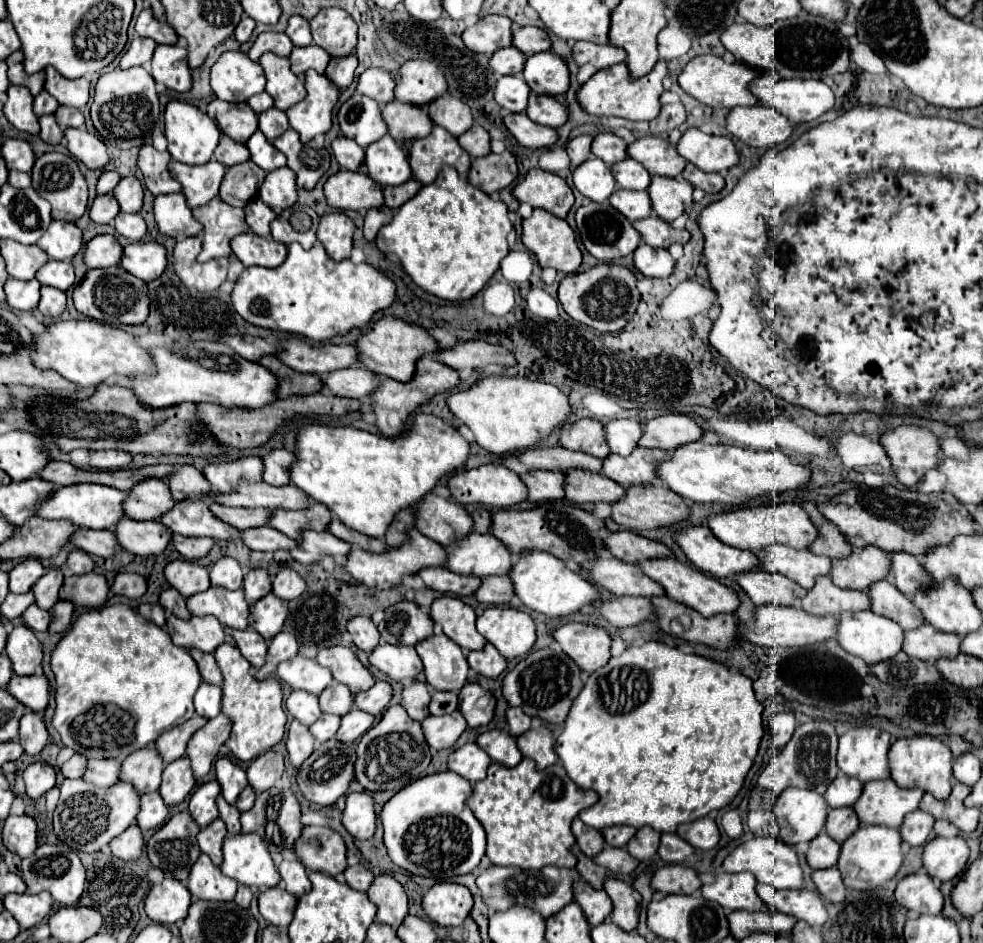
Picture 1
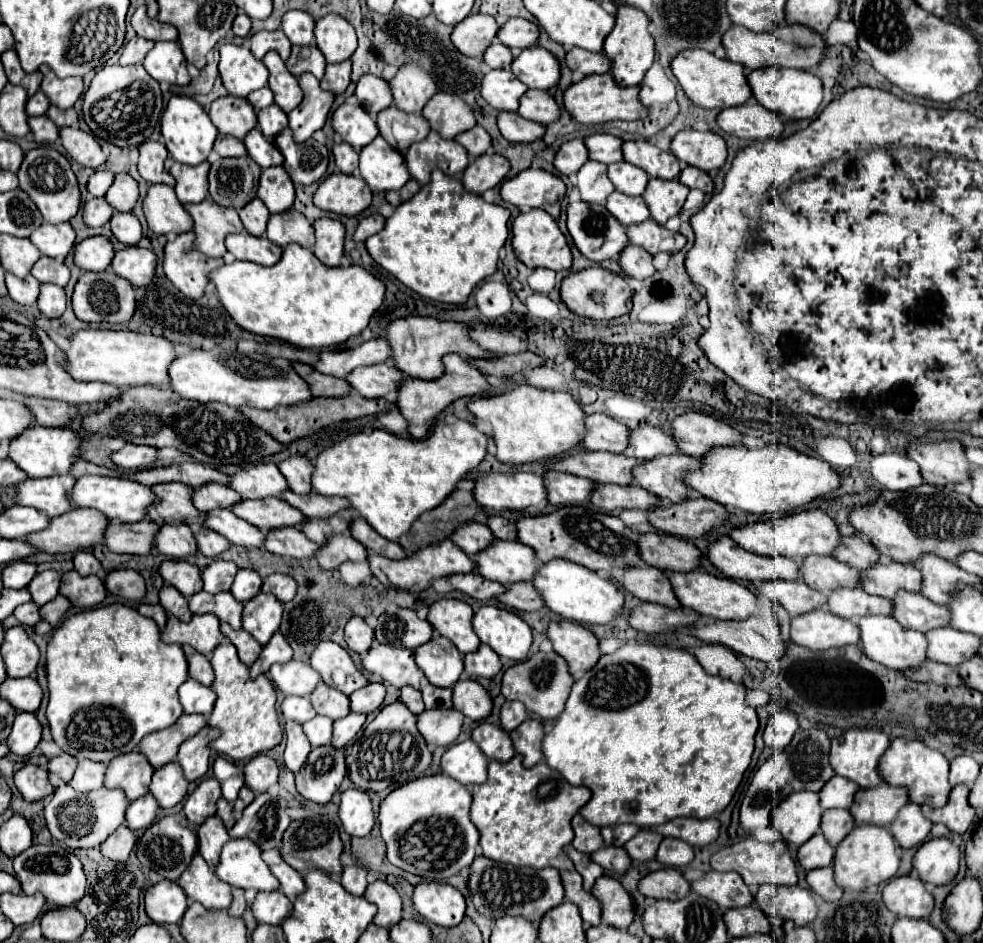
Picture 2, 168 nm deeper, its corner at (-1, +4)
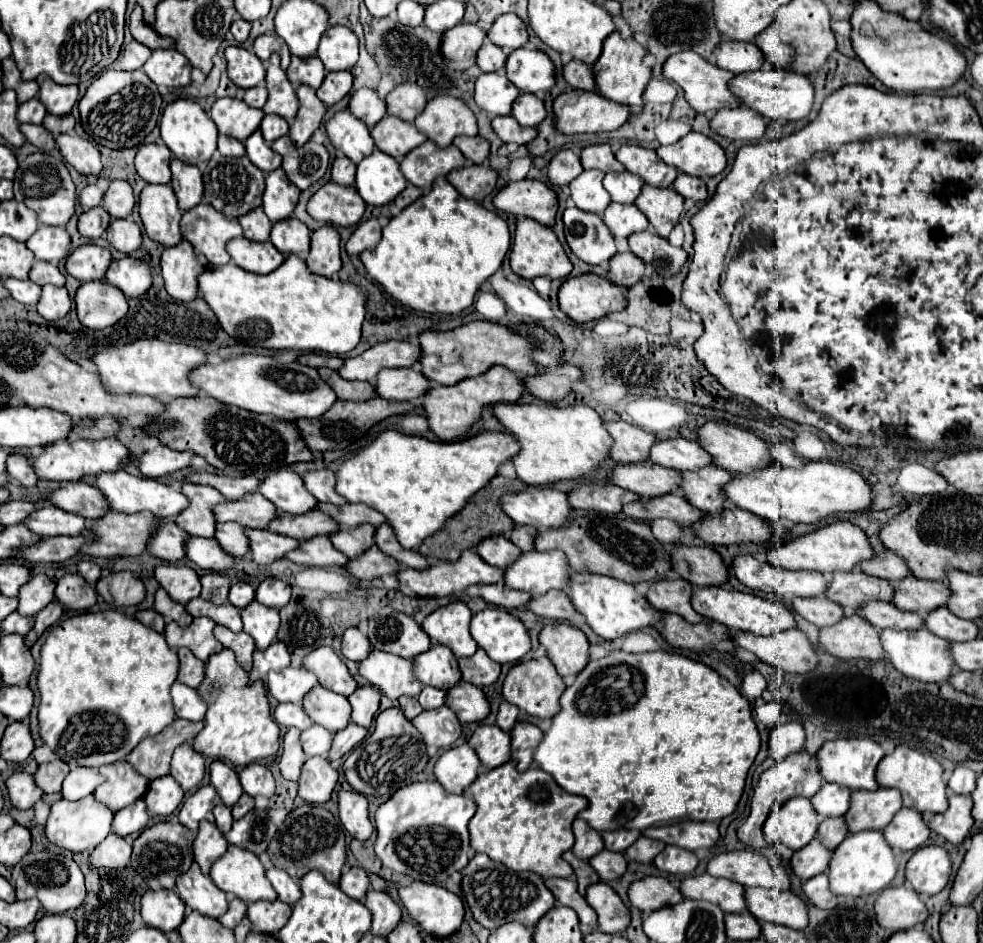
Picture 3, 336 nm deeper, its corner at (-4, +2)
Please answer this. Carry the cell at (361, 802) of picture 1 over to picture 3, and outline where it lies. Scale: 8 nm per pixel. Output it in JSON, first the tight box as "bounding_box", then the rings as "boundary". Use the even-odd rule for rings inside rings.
{"bounding_box":[339,791,375,841],"boundary":[[[339,791],[339,819],[343,827],[359,841],[365,841],[375,831],[369,821],[367,799],[357,791]]]}

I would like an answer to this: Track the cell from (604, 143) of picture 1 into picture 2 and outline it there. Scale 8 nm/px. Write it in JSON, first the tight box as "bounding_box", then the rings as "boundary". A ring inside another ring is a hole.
{"bounding_box":[584,133,622,163],"boundary":[[[594,133],[590,137],[584,139],[586,147],[588,147],[588,155],[594,161],[600,163],[616,163],[622,161],[622,139],[608,135],[608,133]]]}

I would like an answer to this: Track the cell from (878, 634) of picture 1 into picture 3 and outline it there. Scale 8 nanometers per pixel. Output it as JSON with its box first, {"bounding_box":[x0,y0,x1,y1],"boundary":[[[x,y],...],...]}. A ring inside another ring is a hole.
{"bounding_box":[881,629,955,683],"boundary":[[[885,629],[881,633],[881,645],[887,653],[887,659],[893,663],[897,671],[901,671],[905,677],[925,681],[925,683],[945,683],[953,671],[955,671],[955,661],[949,655],[949,641],[933,635],[927,629],[919,631],[895,631],[895,629]]]}

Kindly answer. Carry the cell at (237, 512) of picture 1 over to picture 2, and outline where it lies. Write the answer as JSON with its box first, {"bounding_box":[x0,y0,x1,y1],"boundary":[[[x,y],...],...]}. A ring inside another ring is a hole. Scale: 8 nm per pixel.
{"bounding_box":[230,497,306,531],"boundary":[[[280,497],[242,499],[230,509],[236,517],[242,517],[244,521],[248,521],[250,525],[254,525],[262,531],[270,531],[270,529],[284,527],[284,525],[296,527],[296,525],[304,523],[304,519],[306,519],[298,509],[290,507]]]}

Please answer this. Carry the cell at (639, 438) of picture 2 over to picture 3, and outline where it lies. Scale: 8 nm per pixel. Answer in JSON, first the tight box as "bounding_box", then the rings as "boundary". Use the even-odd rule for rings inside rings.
{"bounding_box":[651,439,711,471],"boundary":[[[671,439],[659,441],[651,449],[651,461],[675,471],[697,471],[711,463],[711,455],[697,441]]]}

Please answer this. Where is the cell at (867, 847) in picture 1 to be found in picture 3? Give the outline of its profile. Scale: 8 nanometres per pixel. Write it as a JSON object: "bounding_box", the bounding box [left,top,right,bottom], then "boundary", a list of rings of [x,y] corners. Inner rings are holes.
{"bounding_box":[829,831,897,897],"boundary":[[[881,831],[851,833],[833,851],[833,857],[831,857],[831,863],[829,863],[831,893],[833,895],[843,895],[843,897],[845,895],[861,897],[861,895],[879,893],[879,891],[883,891],[885,887],[891,885],[895,873],[897,873],[895,855],[889,849],[889,845],[887,845],[887,841],[885,841]]]}

